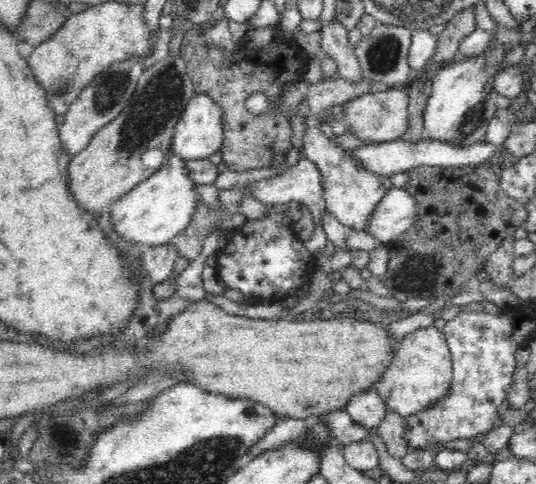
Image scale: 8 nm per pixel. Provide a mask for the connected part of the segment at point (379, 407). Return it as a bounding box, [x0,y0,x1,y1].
[344,387,387,430]

